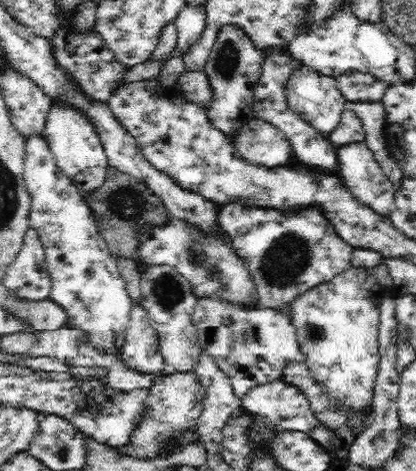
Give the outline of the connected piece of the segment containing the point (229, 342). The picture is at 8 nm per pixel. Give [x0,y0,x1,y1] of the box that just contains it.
[191,298,306,397]

